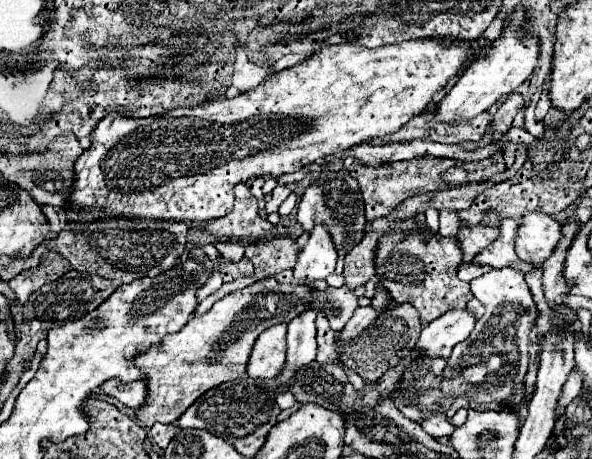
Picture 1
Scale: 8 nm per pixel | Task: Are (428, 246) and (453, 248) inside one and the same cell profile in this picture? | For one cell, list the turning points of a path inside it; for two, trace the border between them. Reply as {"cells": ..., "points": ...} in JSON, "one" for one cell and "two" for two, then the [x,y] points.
{"cells":"one","points":[[443,260]]}

